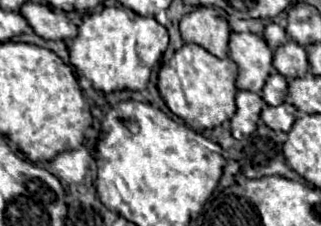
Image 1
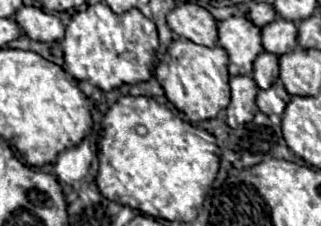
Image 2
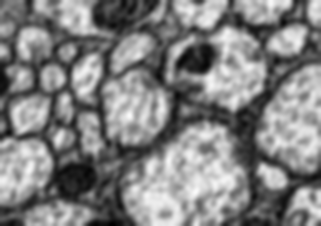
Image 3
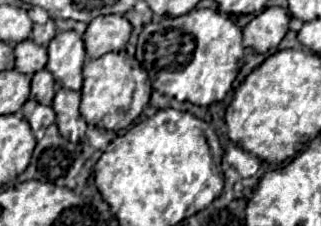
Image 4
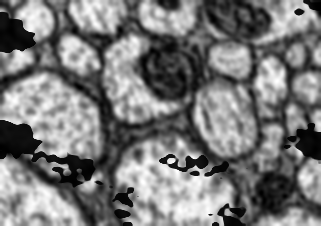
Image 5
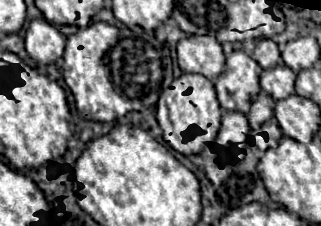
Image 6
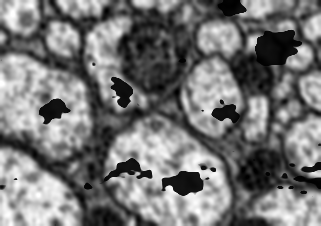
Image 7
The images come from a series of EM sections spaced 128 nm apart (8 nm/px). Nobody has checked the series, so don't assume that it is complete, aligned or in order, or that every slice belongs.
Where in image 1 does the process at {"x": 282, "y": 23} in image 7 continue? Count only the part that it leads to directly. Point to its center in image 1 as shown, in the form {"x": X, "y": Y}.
{"x": 275, "y": 36}

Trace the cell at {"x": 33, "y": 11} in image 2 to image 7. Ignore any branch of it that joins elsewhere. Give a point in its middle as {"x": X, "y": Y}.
{"x": 61, "y": 36}

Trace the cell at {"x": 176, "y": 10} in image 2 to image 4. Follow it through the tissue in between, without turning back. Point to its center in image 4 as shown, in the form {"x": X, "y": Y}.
{"x": 106, "y": 34}

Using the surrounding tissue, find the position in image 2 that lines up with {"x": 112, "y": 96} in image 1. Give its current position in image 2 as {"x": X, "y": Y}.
{"x": 110, "y": 90}

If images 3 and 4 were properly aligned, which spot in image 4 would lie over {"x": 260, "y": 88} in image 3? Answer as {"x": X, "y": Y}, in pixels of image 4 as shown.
{"x": 234, "y": 76}

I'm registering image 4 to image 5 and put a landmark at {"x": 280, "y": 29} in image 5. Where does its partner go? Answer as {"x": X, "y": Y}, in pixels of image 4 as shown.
{"x": 60, "y": 5}

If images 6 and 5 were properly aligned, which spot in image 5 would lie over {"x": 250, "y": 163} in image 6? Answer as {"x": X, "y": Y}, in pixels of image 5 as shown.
{"x": 286, "y": 170}

